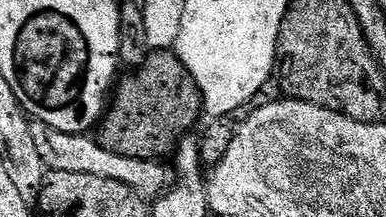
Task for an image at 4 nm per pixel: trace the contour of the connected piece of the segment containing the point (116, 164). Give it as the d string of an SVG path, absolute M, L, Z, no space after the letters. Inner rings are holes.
M33 120L30 124L30 135L34 135L34 147L42 155L42 163L51 172L66 171L74 175L98 175L98 179L112 179L114 183L124 183L139 197L157 199L164 196L174 184L174 173L167 164L146 159L126 159L126 155L114 155L106 151L95 136L83 133L63 133L46 123Z

